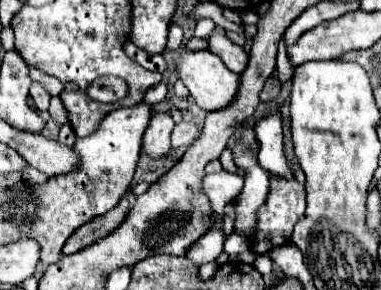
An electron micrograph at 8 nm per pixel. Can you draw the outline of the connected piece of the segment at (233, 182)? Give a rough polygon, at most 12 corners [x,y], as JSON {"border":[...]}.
{"border":[[226,170],[204,176],[202,190],[222,216],[227,237],[233,221],[224,206],[242,192],[244,178]]}

